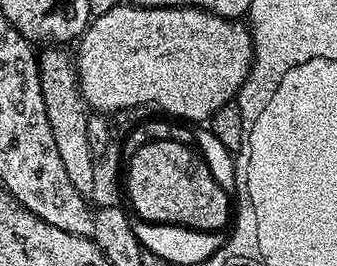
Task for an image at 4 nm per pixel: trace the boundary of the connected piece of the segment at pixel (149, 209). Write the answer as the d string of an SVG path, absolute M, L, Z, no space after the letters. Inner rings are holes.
M154 140L141 146L141 150L130 153L125 196L131 199L130 211L140 221L175 224L209 232L228 227L233 216L232 197L228 189L226 192L219 185L210 166L193 149L191 144L176 140Z

